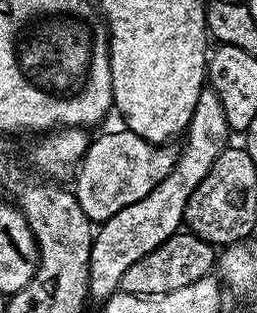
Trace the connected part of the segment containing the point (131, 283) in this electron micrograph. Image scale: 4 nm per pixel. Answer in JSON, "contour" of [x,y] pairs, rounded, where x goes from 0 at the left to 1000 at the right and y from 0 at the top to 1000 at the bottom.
{"contour":[[[704,735],[646,760],[630,786],[584,799],[568,824],[537,824],[490,875],[475,875],[467,930],[525,946],[626,946],[661,939],[661,927],[708,927],[708,914],[739,914],[739,901],[770,901],[770,888],[813,879],[844,853],[848,805],[829,783],[805,780],[751,741]]]}

